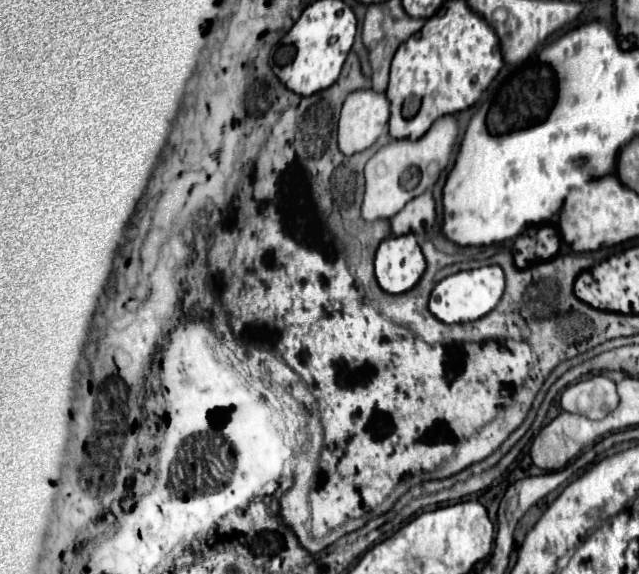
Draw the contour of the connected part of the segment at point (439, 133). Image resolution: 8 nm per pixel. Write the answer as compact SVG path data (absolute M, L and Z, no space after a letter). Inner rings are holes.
M454 115L440 117L434 125L418 139L418 141L390 141L388 145L380 147L374 157L364 167L366 177L366 191L362 201L362 219L376 221L376 219L390 219L394 217L410 199L422 195L424 191L432 189L438 181L440 173L446 169L452 147L456 143L458 123Z

